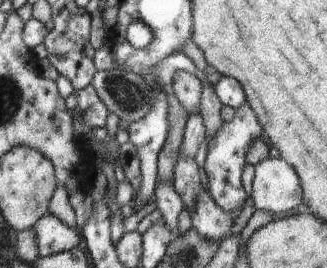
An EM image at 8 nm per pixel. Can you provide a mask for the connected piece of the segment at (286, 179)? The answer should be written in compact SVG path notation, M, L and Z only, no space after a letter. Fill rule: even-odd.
M268 157L255 166L251 197L256 209L286 214L304 201L304 192L300 177L289 161Z

